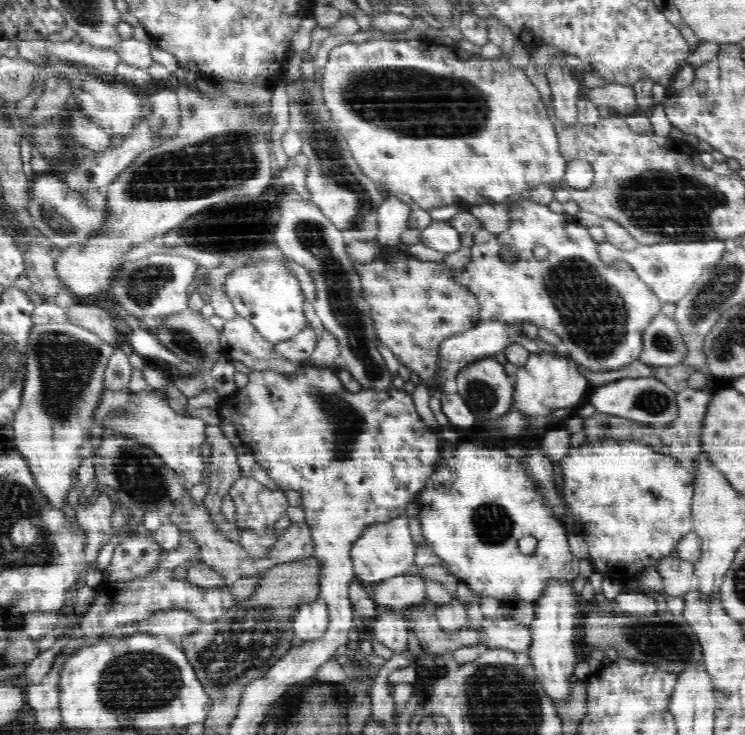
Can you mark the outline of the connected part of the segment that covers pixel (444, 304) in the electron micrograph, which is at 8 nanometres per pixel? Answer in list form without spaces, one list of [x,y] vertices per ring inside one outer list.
[[[390,247],[381,248],[370,264],[354,262],[355,271],[360,277],[363,296],[372,312],[372,321],[375,323],[376,334],[381,345],[389,348],[400,360],[400,365],[415,372],[426,384],[430,396],[439,395],[438,389],[434,393],[434,382],[439,374],[440,345],[444,340],[457,333],[476,327],[478,315],[478,301],[462,285],[453,280],[455,271],[446,264],[424,261],[418,255],[409,255],[394,252]]]

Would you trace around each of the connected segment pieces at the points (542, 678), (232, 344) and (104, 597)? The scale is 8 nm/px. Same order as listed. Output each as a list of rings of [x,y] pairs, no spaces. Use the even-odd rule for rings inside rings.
[[[554,580],[550,582],[541,592],[541,595],[534,601],[535,617],[530,623],[531,643],[527,650],[531,658],[536,677],[542,683],[546,695],[552,702],[560,702],[570,694],[570,682],[568,678],[574,675],[574,668],[578,658],[576,658],[576,648],[574,648],[574,638],[576,638],[576,614],[578,614],[578,595],[574,593],[573,586],[568,582]]]
[[[236,316],[222,330],[219,344],[228,359],[246,365],[252,371],[274,370],[280,374],[296,374],[300,366],[282,359],[270,343],[260,337],[250,321]]]
[[[180,534],[180,546],[173,550],[160,550],[160,560],[155,571],[142,578],[134,580],[122,580],[113,582],[112,580],[102,580],[96,589],[96,598],[92,606],[83,613],[78,626],[84,630],[85,642],[83,644],[94,644],[100,640],[102,632],[114,630],[116,626],[124,626],[128,622],[136,620],[146,620],[154,612],[162,612],[168,609],[184,609],[192,616],[204,620],[204,622],[214,621],[224,618],[227,610],[237,604],[236,599],[226,586],[219,588],[202,588],[186,580],[175,578],[174,569],[186,562],[198,559],[200,550],[195,542],[191,541],[189,534]]]

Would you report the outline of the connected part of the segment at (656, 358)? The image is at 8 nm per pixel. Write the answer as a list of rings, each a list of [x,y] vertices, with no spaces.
[[[658,313],[644,330],[643,348],[637,361],[651,367],[683,365],[691,350],[686,349],[686,342],[679,331],[674,315]]]

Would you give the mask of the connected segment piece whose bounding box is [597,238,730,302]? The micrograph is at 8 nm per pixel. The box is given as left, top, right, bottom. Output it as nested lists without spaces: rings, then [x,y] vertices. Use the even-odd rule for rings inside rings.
[[[697,239],[691,242],[660,242],[638,244],[635,249],[623,250],[609,241],[598,243],[598,257],[609,267],[616,260],[623,258],[638,274],[640,279],[656,292],[656,296],[664,302],[679,302],[688,295],[696,280],[713,267],[727,251],[729,243],[724,240]]]

